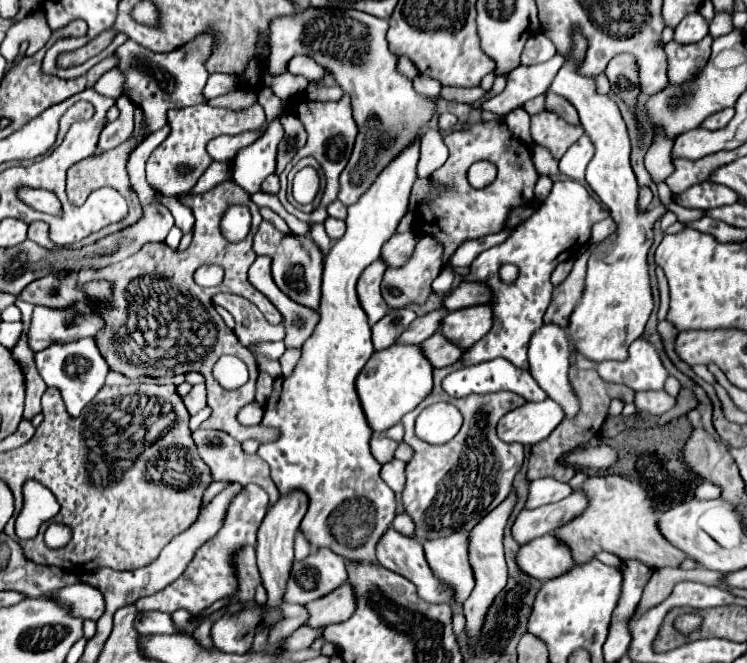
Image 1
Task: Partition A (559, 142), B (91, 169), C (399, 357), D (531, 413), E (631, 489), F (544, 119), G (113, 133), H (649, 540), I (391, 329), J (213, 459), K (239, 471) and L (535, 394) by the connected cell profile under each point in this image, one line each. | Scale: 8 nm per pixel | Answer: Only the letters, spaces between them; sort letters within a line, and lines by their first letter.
A F
B
C
D
E H
G
I
J K
L

